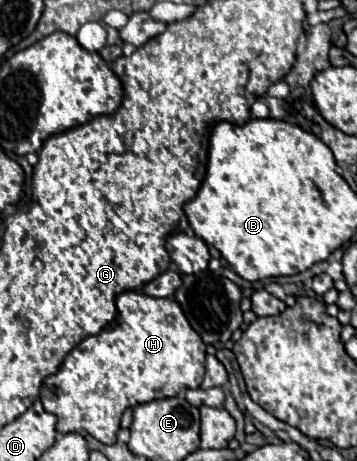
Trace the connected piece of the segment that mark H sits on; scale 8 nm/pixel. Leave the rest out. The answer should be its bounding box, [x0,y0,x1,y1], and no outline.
[40,290,206,444]

